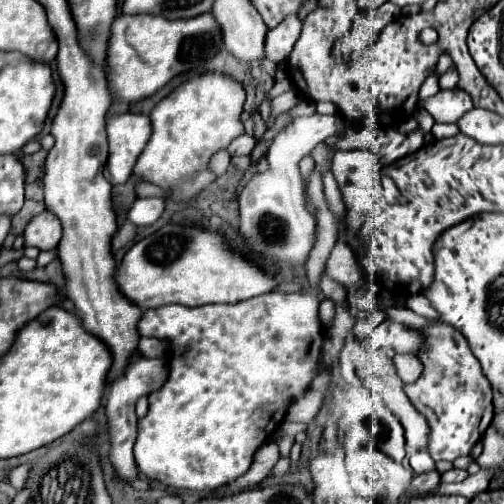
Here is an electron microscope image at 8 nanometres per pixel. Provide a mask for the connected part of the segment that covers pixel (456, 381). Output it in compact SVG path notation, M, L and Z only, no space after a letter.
M434 325L424 329L426 351L422 353L424 371L412 385L404 385L404 391L412 405L428 419L430 425L430 455L434 461L454 461L468 455L468 447L474 447L488 425L494 419L492 389L482 373L480 361L470 353L468 341L450 325Z

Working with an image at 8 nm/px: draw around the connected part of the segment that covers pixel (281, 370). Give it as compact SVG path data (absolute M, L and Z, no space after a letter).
M272 291L248 301L240 301L236 305L202 305L202 307L184 307L184 305L162 305L156 309L146 309L138 323L140 337L158 337L168 341L170 345L170 361L168 361L168 379L166 383L148 395L148 413L138 421L138 439L134 445L134 459L138 469L152 481L158 481L172 489L192 489L192 491L214 491L220 485L226 485L240 475L244 475L250 465L256 449L270 439L276 427L282 423L288 407L308 389L312 379L320 373L320 353L324 345L324 329L318 319L318 297L314 293L280 293Z

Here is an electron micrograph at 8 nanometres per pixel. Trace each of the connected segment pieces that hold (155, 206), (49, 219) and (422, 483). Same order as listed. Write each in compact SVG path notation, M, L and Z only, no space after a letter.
M148 197L134 201L132 209L128 211L128 219L134 225L152 225L164 211L164 197Z
M42 211L28 223L24 231L24 247L38 247L40 251L54 249L60 241L60 235L60 221L50 211Z
M438 471L418 475L416 483L410 483L410 493L430 493L438 487L438 483L440 483L440 473Z

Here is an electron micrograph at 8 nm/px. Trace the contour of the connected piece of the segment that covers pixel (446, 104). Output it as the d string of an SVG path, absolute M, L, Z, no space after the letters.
M462 89L440 91L438 95L430 97L424 105L426 105L426 111L438 123L456 123L466 111L470 111L474 107L472 99Z

